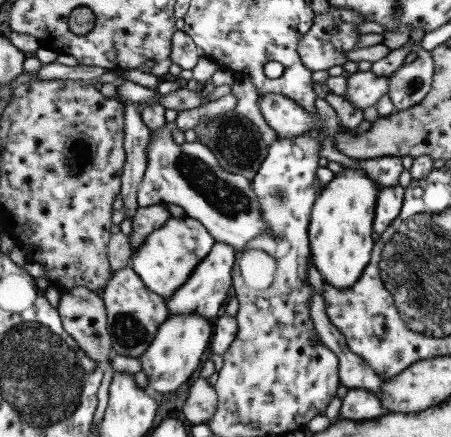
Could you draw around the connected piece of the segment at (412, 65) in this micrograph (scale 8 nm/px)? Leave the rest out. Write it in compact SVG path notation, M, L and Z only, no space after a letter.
M415 48L416 58L404 61L389 77L387 96L396 111L416 105L431 86L433 63L429 53Z

